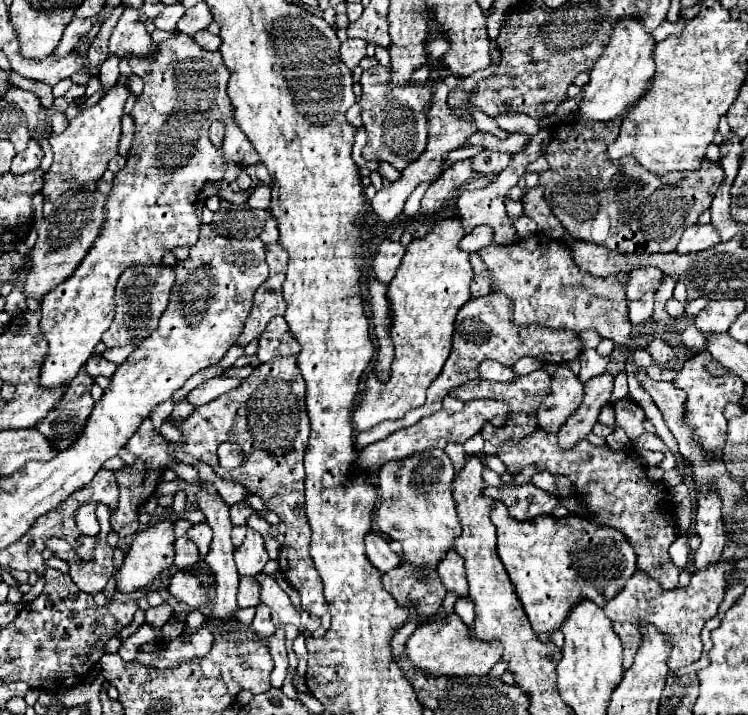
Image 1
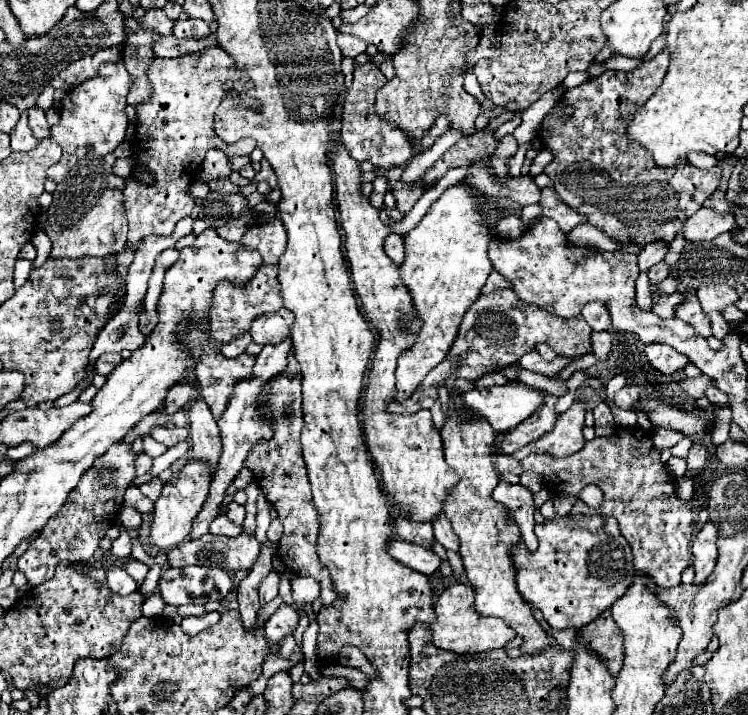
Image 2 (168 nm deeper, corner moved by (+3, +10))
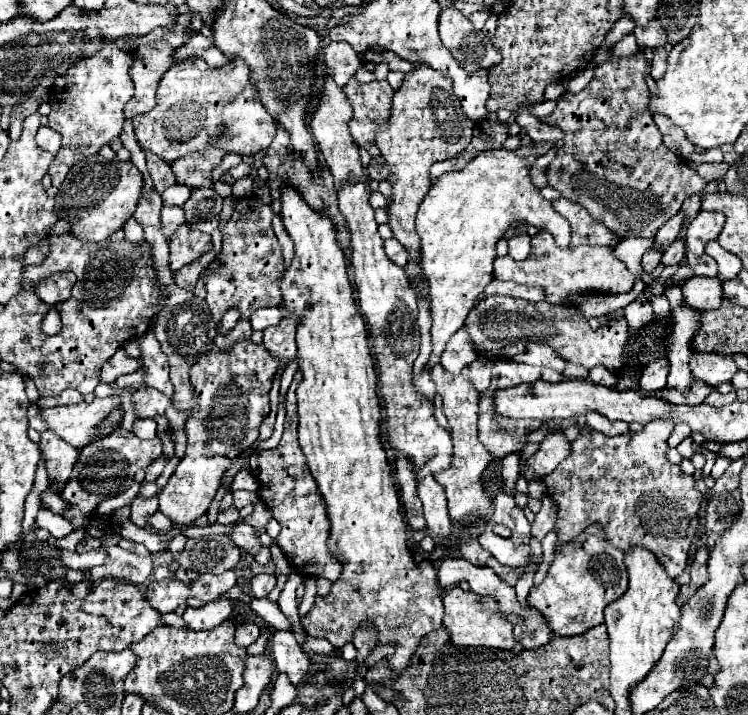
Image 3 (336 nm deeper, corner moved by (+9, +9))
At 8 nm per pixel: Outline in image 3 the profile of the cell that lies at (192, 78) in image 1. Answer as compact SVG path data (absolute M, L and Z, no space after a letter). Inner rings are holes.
M200 57L174 63L158 85L156 107L134 117L132 123L140 147L156 153L166 163L174 163L178 157L194 151L206 151L210 146L226 149L228 153L254 155L266 149L276 135L276 123L258 101L246 65L242 61L230 61L224 67L210 67ZM220 125L226 125L230 135L216 138Z

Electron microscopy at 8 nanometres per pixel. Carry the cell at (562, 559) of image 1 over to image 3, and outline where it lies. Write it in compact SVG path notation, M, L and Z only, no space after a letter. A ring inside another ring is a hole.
M590 525L574 541L568 541L568 543L562 543L556 547L554 561L548 569L548 575L542 581L542 585L532 587L532 591L528 595L528 603L534 605L544 615L548 627L556 635L572 637L572 635L580 635L580 633L600 625L604 621L602 611L604 611L606 603L618 599L626 591L626 587L628 587L628 575L626 575L626 565L624 565L624 551L610 545L602 525Z

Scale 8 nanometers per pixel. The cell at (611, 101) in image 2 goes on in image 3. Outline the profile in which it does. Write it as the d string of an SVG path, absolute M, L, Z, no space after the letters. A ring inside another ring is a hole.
M644 53L634 57L608 59L594 69L592 81L580 93L564 93L556 103L556 109L544 117L544 123L556 123L564 131L564 145L558 149L556 159L546 169L548 185L562 193L564 199L580 203L596 221L604 223L616 237L654 237L654 233L674 217L682 201L690 195L702 193L706 179L702 179L686 161L666 149L662 133L658 131L650 113L646 113L646 101L650 89L646 85L650 63Z

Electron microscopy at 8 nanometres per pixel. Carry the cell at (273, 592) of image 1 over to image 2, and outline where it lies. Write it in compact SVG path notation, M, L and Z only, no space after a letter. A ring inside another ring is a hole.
M282 604L282 606L268 618L268 622L264 624L264 636L266 636L272 644L280 646L280 642L282 642L288 634L294 634L296 626L298 626L298 614L296 614L296 610L290 608L288 604Z

